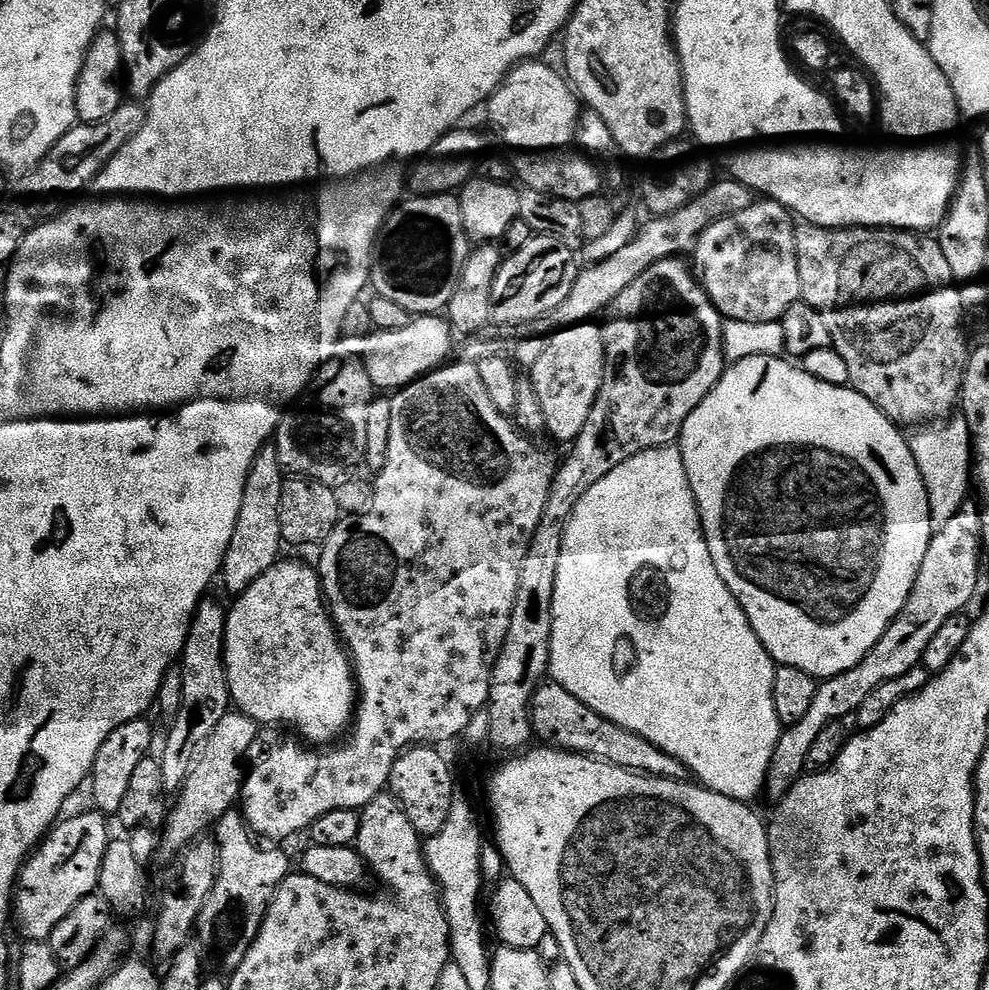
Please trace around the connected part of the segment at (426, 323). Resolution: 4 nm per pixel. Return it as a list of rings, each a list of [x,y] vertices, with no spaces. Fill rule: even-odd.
[[[443,315],[416,316],[410,326],[402,330],[373,331],[372,336],[366,338],[362,359],[377,389],[399,390],[413,384],[421,376],[435,372],[449,359],[453,345],[454,333]]]

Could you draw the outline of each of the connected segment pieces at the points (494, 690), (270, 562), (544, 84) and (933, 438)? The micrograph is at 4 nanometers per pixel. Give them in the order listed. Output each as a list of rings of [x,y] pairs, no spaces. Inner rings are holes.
[[[673,258],[650,266],[650,270],[638,274],[638,278],[634,278],[634,282],[630,282],[630,286],[626,286],[626,290],[622,290],[622,294],[618,294],[618,298],[614,298],[612,307],[607,309],[606,317],[608,316],[608,321],[603,321],[602,324],[604,334],[604,381],[602,382],[602,390],[592,407],[590,418],[586,418],[586,426],[582,426],[582,430],[571,445],[571,448],[573,447],[572,456],[568,457],[564,464],[562,462],[559,465],[554,482],[550,486],[550,498],[546,502],[546,510],[542,510],[542,522],[538,522],[538,530],[534,530],[530,550],[526,550],[526,558],[522,561],[522,571],[518,573],[518,594],[514,598],[514,610],[510,614],[510,630],[506,630],[506,642],[502,642],[502,650],[498,654],[498,658],[494,662],[494,670],[490,674],[490,694],[486,705],[490,714],[490,734],[487,743],[496,747],[500,752],[508,752],[504,754],[523,753],[534,740],[532,699],[549,675],[550,638],[552,637],[552,623],[554,622],[554,582],[558,582],[558,561],[562,558],[562,538],[566,538],[566,526],[570,522],[574,506],[578,506],[578,502],[582,502],[586,490],[590,490],[590,486],[594,486],[594,482],[606,478],[606,474],[610,474],[610,470],[614,470],[614,466],[622,466],[622,462],[634,458],[634,454],[639,452],[645,452],[651,448],[666,448],[675,445],[679,441],[680,428],[686,422],[686,418],[690,418],[690,414],[694,414],[694,410],[704,401],[706,394],[710,394],[710,390],[720,381],[720,376],[726,367],[726,357],[724,355],[725,321],[714,306],[712,299],[706,294],[706,290],[700,285],[695,271],[687,263],[684,265],[682,261],[683,259]]]
[[[265,446],[254,458],[254,466],[250,466],[246,478],[246,490],[242,494],[242,510],[238,510],[238,522],[234,526],[234,538],[230,538],[230,546],[226,550],[222,581],[232,594],[244,592],[266,570],[270,570],[281,559],[282,522],[280,507],[282,506],[282,486],[286,473],[278,458],[275,446]]]
[[[543,59],[526,60],[508,71],[508,76],[488,99],[486,111],[494,131],[504,144],[515,150],[543,152],[564,150],[580,131],[582,101],[575,88]]]
[[[963,418],[936,422],[931,426],[921,427],[910,436],[914,462],[922,474],[926,486],[928,506],[933,529],[946,526],[954,514],[966,503],[970,496],[970,477],[972,474],[972,439],[968,424]]]

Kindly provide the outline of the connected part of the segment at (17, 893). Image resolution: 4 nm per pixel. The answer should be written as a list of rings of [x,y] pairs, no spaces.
[[[87,810],[81,816],[61,819],[44,837],[42,843],[24,861],[18,883],[14,889],[14,928],[21,932],[25,941],[47,942],[54,926],[82,902],[82,898],[93,895],[99,889],[102,874],[102,858],[106,858],[106,846],[110,839],[109,821],[95,810]]]

